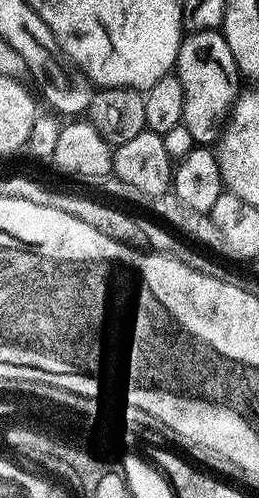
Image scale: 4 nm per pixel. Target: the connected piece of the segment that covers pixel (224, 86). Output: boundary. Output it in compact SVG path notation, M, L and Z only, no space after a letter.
M219 29L189 33L181 41L174 73L182 86L182 125L190 132L193 143L215 143L238 93L236 61L230 56L223 33Z

